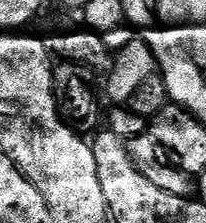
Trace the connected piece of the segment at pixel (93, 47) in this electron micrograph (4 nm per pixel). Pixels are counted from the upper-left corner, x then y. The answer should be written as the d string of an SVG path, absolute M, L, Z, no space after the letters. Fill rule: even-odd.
M78 25L58 33L52 33L48 37L43 38L45 47L51 56L64 60L65 62L77 65L87 65L97 73L103 73L112 68L112 74L109 75L108 81L106 77L106 97L108 97L113 106L120 107L125 103L131 102L135 92L145 83L146 79L157 72L158 66L156 56L152 54L152 49L143 39L134 39L126 48L119 50L113 55L105 43L102 42L92 30ZM113 57L116 57L114 62Z

